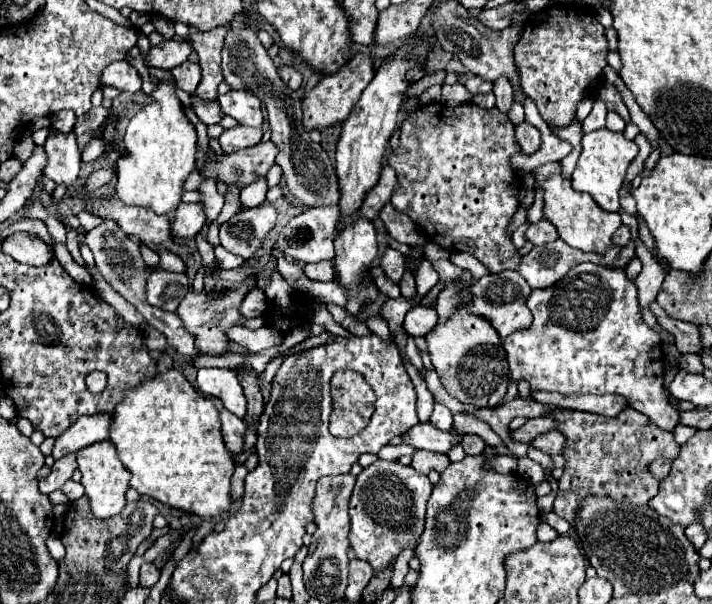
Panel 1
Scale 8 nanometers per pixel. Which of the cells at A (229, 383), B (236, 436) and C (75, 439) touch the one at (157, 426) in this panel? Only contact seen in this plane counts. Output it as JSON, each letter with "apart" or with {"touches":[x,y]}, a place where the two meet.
{"A":{"touches":[200,391]},"B":{"touches":[222,436]},"C":{"touches":[109,426]}}

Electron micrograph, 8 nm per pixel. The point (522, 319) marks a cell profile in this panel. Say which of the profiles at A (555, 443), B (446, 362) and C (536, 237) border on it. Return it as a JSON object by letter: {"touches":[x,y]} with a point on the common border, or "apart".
{"A":"apart","B":{"touches":[481,315]},"C":"apart"}

